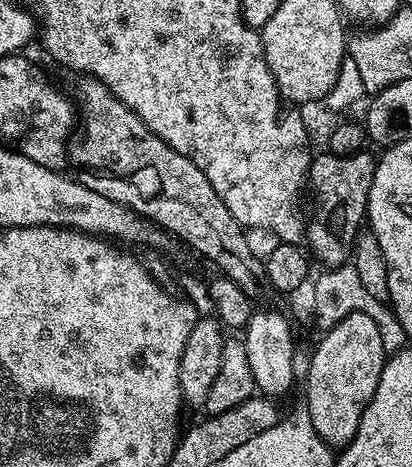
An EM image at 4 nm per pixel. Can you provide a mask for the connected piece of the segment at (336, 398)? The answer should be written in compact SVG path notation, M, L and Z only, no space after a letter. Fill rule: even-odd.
M365 313L347 314L321 337L309 360L303 408L311 414L311 426L315 426L323 442L341 450L353 441L359 430L363 410L379 386L387 355L374 319Z

